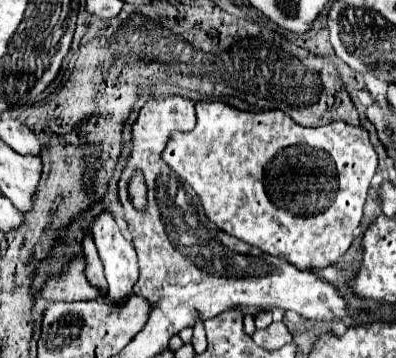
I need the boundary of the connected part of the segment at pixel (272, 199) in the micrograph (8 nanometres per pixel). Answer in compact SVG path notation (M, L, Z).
M210 101L210 103L196 105L196 115L198 115L196 129L190 131L190 133L172 133L170 143L166 145L162 157L188 185L192 185L192 189L198 193L198 197L200 197L200 201L204 205L206 217L212 223L216 223L222 231L242 239L244 243L250 243L250 245L262 249L264 253L286 259L288 263L296 265L298 269L322 269L322 267L334 265L338 261L338 257L342 257L348 251L348 247L354 241L354 231L360 225L364 203L366 203L368 189L370 189L370 181L372 181L376 165L378 165L376 151L370 145L368 133L362 127L352 127L352 125L348 125L344 121L334 121L334 123L324 125L324 127L308 129L308 127L296 125L284 111L278 111L278 109L264 111L264 113L246 113L246 111L238 111L238 109L230 107L230 105L226 105L222 101Z

